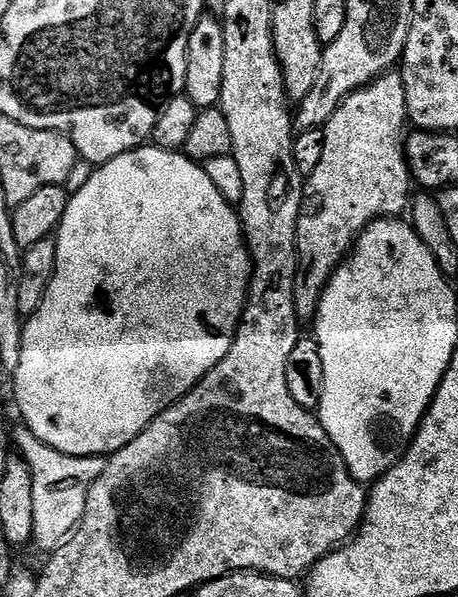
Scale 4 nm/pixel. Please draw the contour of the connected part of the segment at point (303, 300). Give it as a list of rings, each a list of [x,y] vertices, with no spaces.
[[[398,72],[382,74],[375,82],[370,82],[360,87],[354,94],[349,94],[326,121],[324,156],[316,172],[312,172],[305,179],[302,187],[303,214],[298,217],[296,228],[298,267],[294,295],[299,319],[310,320],[317,315],[324,288],[329,284],[330,277],[353,251],[354,243],[363,230],[370,223],[377,222],[379,218],[401,215],[409,207],[412,201],[412,193],[410,194],[412,179],[404,149],[404,131],[407,126],[404,84],[402,75]]]

